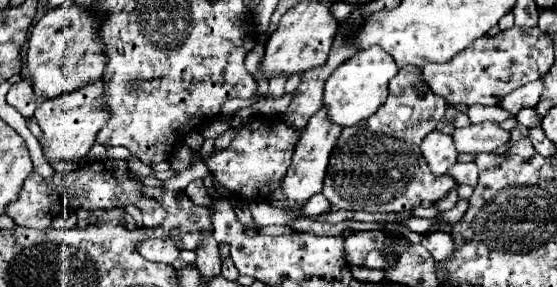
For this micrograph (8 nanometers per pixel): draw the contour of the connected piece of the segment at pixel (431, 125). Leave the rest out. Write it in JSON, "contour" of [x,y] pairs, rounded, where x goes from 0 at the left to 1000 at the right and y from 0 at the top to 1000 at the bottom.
{"contour":[[[716,251],[706,272],[713,314],[695,334],[691,362],[662,418],[616,446],[598,516],[580,648],[580,683],[598,725],[734,739],[756,711],[781,711],[817,655],[820,634],[806,606],[785,613],[770,592],[752,523],[756,488],[781,453],[803,355],[781,334],[767,293],[741,300],[738,286],[734,258]]]}

